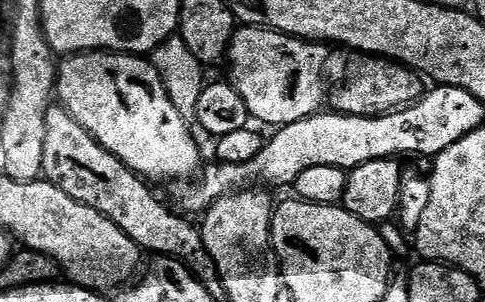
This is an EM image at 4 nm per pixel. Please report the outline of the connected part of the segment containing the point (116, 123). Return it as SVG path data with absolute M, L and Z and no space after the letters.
M107 50L69 55L59 61L55 95L62 107L103 148L110 150L110 154L117 156L137 176L149 181L187 182L201 171L200 148L188 129L191 128L189 121L174 110L174 102L170 102L162 78L147 59L136 54L113 54Z

